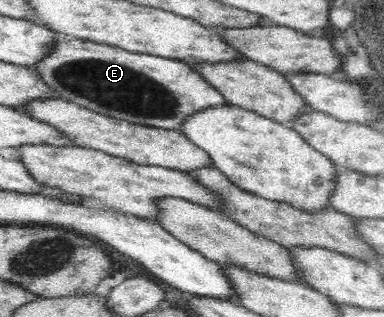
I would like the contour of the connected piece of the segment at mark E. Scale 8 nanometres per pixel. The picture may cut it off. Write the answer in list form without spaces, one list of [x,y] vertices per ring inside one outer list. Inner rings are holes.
[[[67,40],[57,42],[51,52],[39,60],[33,68],[36,73],[61,98],[74,102],[83,108],[117,118],[127,122],[153,126],[167,130],[177,130],[181,124],[195,112],[207,110],[211,106],[227,106],[227,99],[215,87],[211,86],[191,66],[177,59],[163,58],[145,53],[129,52],[118,46],[106,45],[101,42],[87,40]]]

